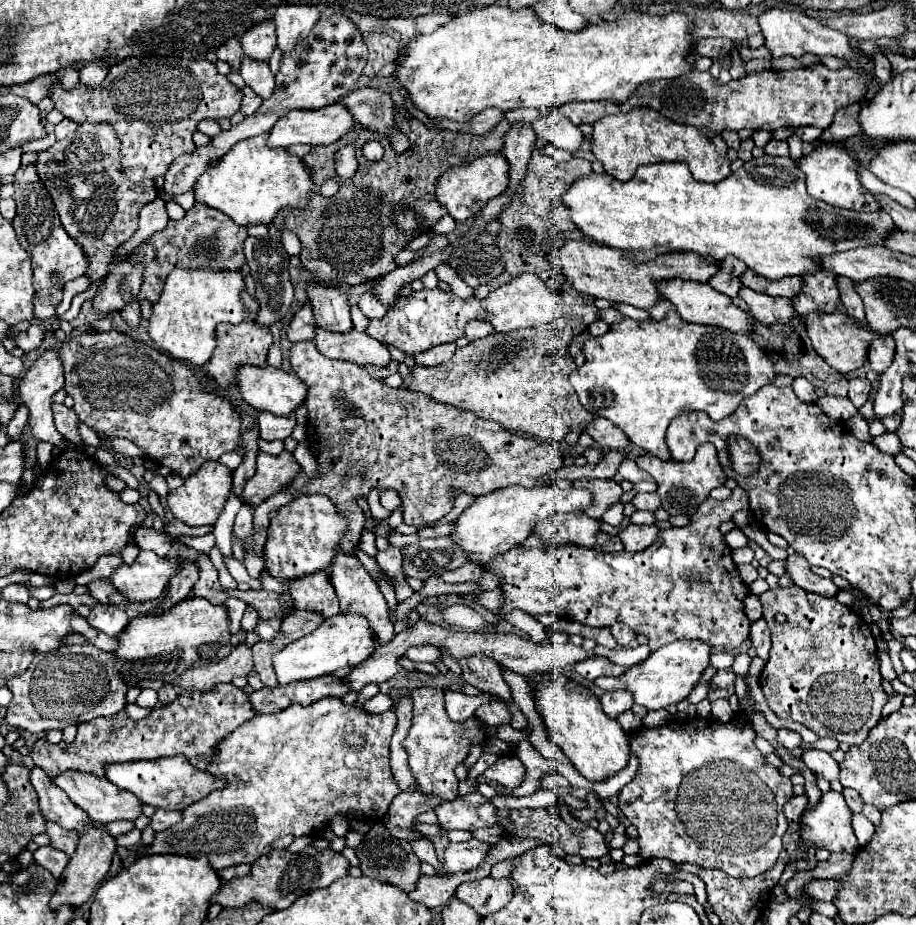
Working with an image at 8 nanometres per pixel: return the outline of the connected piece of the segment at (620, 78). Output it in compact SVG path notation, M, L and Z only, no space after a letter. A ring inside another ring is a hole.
M493 4L493 6L485 6L485 8L465 12L461 16L453 16L447 24L439 26L433 34L413 38L413 42L409 42L409 46L405 50L401 50L401 62L397 62L397 70L395 70L395 82L407 92L407 98L413 102L413 106L419 112L425 112L431 120L449 118L449 120L455 120L455 122L469 122L469 118L473 118L473 114L479 114L481 110L491 108L491 106L501 108L501 110L515 110L515 108L523 108L523 106L539 108L539 110L551 110L551 108L559 108L559 106L569 104L569 102L587 102L587 100L611 100L611 102L621 104L621 102L625 102L625 98L629 98L629 94L633 94L633 90L637 90L635 86L639 86L639 84L661 80L661 78L677 78L681 74L691 72L691 66L685 62L685 56L687 56L689 46L691 46L689 26L691 26L691 20L683 12L671 12L667 16L649 16L649 14L639 14L639 12L625 12L625 14L619 14L619 18L613 20L613 22L589 24L581 32L565 32L565 30L557 28L555 24L543 22L533 12L533 8L511 10L509 6Z

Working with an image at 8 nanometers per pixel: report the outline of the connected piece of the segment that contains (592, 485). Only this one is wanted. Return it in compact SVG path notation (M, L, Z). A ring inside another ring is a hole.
M581 478L581 480L575 480L573 486L587 488L593 494L593 504L585 510L585 514L589 514L591 518L601 518L605 514L605 510L611 508L613 504L617 504L619 498L623 496L623 488L615 480L587 480L587 478Z

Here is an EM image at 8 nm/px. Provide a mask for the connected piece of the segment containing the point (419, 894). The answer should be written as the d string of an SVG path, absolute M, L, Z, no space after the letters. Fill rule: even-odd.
M455 874L453 880L451 876L435 876L433 878L433 886L431 886L431 878L427 876L421 876L421 880L417 882L417 888L413 892L409 892L409 896L419 902L419 904L425 904L427 908L441 908L443 904L447 904L447 900L453 896L457 884L461 884L463 880L473 880L477 876L473 874ZM457 880L457 882L455 882Z

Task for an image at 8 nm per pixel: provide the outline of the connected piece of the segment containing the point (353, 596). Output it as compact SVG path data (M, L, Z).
M337 554L335 564L331 568L331 582L333 582L337 598L341 602L341 614L361 614L361 616L365 616L369 620L369 628L373 630L373 638L375 638L377 646L385 646L397 636L395 630L393 630L391 610L387 606L387 600L383 598L377 582L367 574L367 570L361 566L361 562L355 556Z

